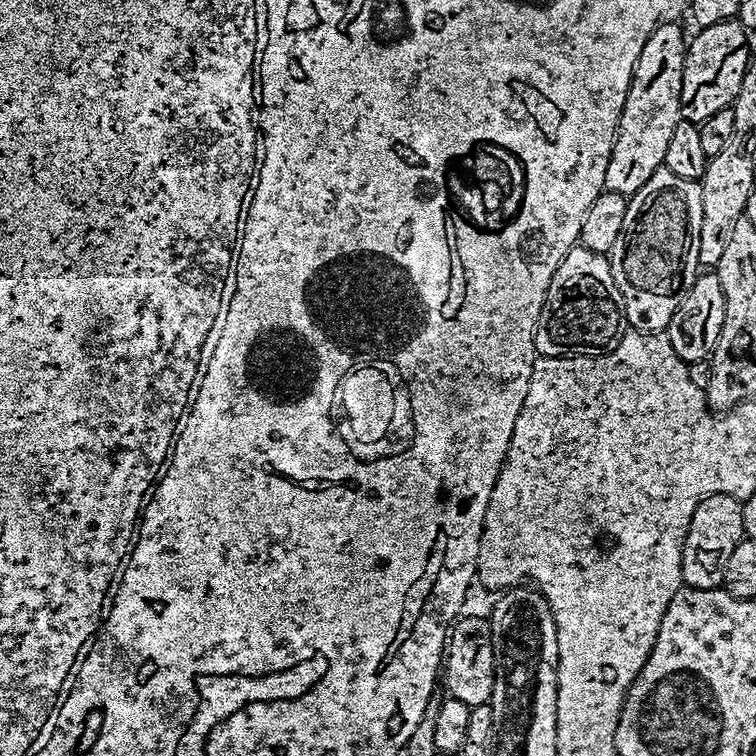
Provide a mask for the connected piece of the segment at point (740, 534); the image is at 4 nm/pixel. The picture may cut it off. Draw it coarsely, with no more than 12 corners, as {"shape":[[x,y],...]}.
{"shape":[[714,494],[694,510],[680,569],[690,588],[719,588],[745,539],[744,506]]}

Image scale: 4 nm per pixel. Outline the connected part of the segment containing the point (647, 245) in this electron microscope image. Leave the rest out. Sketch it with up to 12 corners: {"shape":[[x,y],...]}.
{"shape":[[697,185],[628,197],[608,256],[631,331],[662,332],[698,275]]}

